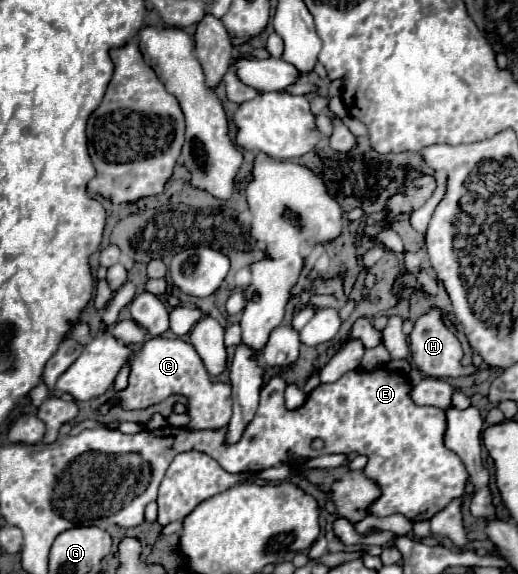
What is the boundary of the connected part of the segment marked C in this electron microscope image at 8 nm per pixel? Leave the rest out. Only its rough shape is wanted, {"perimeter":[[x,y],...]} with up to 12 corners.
{"perimeter":[[153,337],[129,387],[99,407],[141,409],[183,395],[187,429],[223,429],[231,385],[213,383],[183,339]]}

